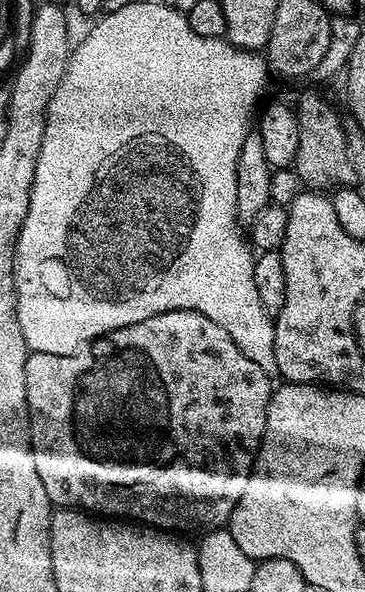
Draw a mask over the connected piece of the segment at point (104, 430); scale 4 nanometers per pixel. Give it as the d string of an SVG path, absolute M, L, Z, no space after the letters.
M167 310L158 316L150 316L150 320L138 320L138 324L112 330L73 354L54 356L46 352L32 352L26 358L26 372L22 377L26 380L34 468L38 468L42 488L46 488L46 496L53 507L82 510L112 520L131 520L161 532L183 532L185 535L199 535L227 527L228 518L234 512L242 492L246 492L246 484L256 465L256 452L266 432L266 412L272 399L274 382L258 364L254 364L250 356L246 356L246 352L242 352L242 348L238 348L238 344L234 344L234 340L230 340L230 332L214 324L210 316L202 316L202 312L193 310Z

